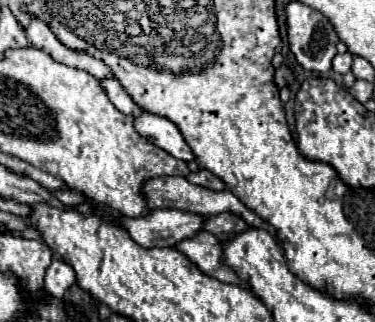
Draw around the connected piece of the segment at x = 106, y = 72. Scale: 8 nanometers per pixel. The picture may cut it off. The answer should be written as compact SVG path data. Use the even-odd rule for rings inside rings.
M34 18L32 24L24 32L26 32L26 38L32 42L32 46L48 52L50 56L54 56L54 60L58 60L58 62L62 62L66 66L74 66L74 68L86 70L92 76L96 76L98 80L114 78L114 74L110 72L110 68L102 60L96 60L96 58L92 58L86 52L78 52L78 50L66 48L42 20Z

